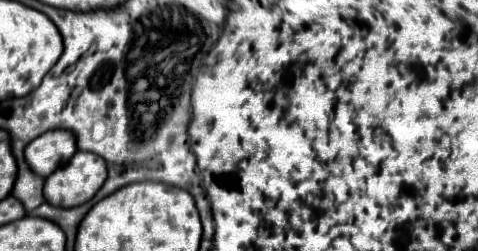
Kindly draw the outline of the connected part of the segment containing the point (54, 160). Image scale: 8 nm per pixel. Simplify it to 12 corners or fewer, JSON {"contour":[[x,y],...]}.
{"contour":[[46,131],[24,149],[28,167],[48,177],[76,153],[70,131]]}

